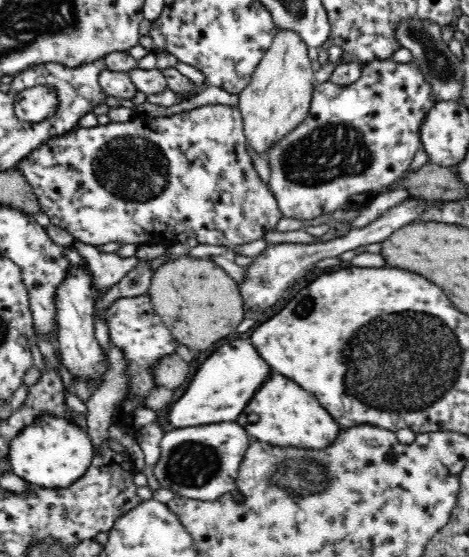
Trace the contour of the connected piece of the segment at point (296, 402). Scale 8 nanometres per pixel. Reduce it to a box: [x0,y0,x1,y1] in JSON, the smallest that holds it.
[237,373,340,450]

